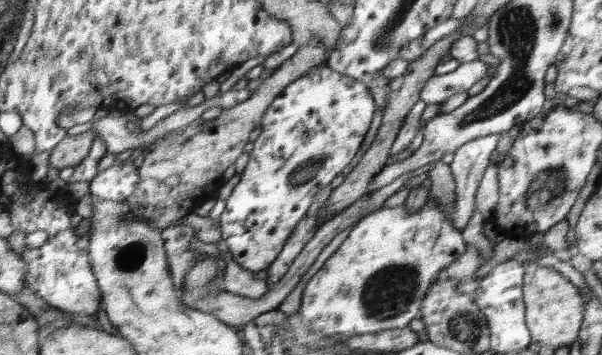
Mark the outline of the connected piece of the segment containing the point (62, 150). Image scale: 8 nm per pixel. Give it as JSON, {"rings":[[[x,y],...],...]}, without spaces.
{"rings":[[[92,130],[76,136],[65,135],[58,147],[52,150],[49,166],[58,170],[78,167],[90,155],[96,138],[97,133]]]}

